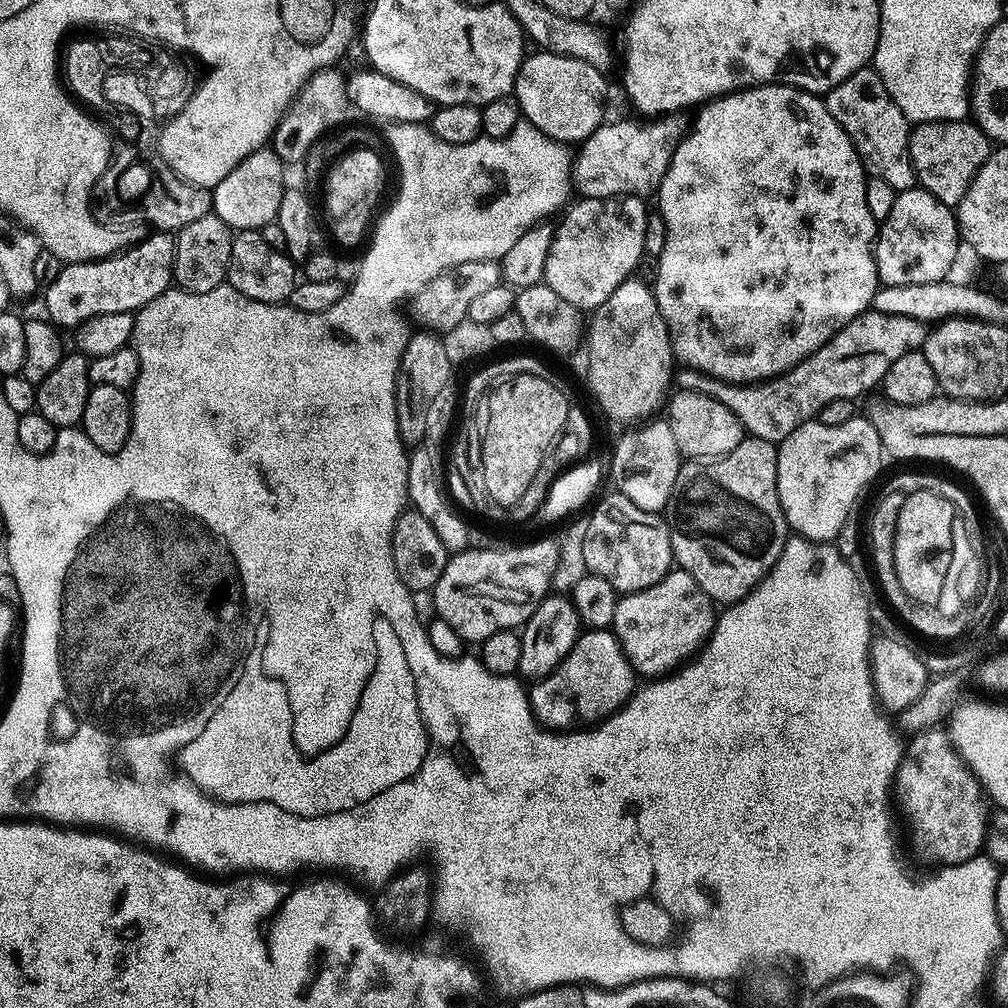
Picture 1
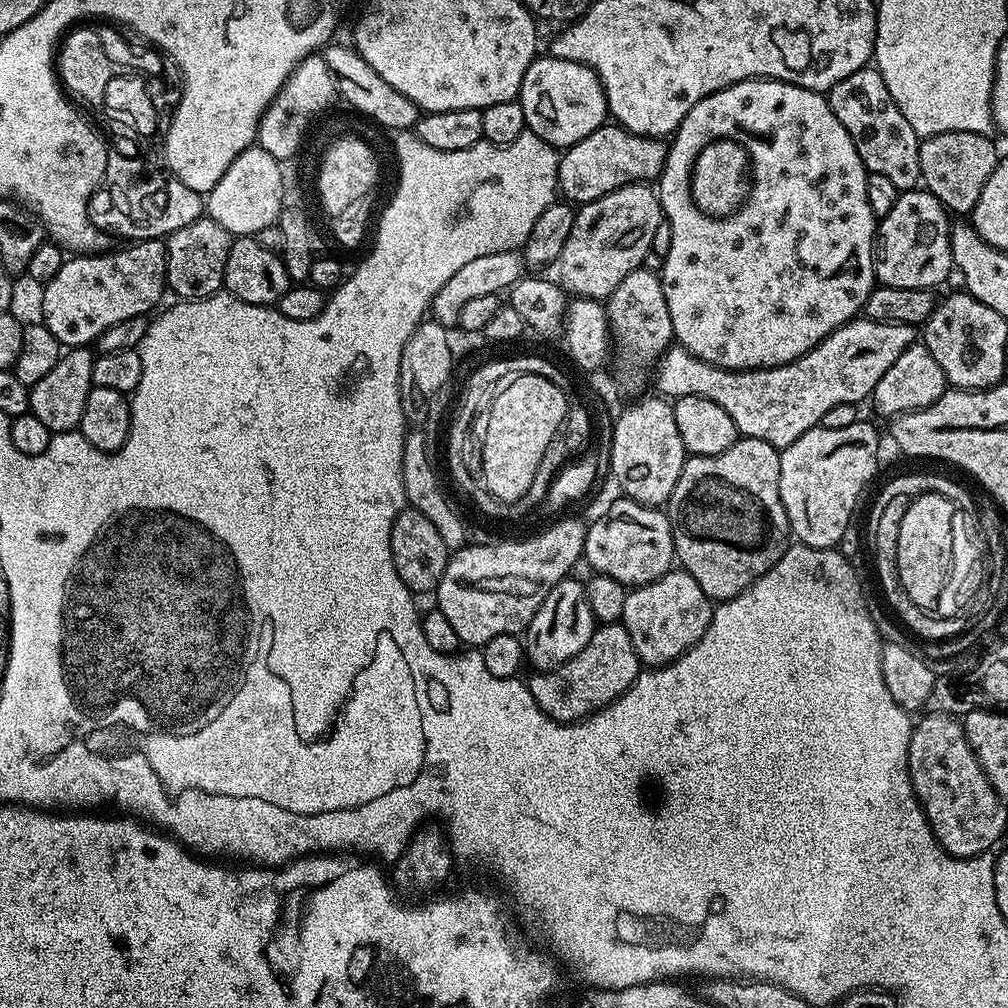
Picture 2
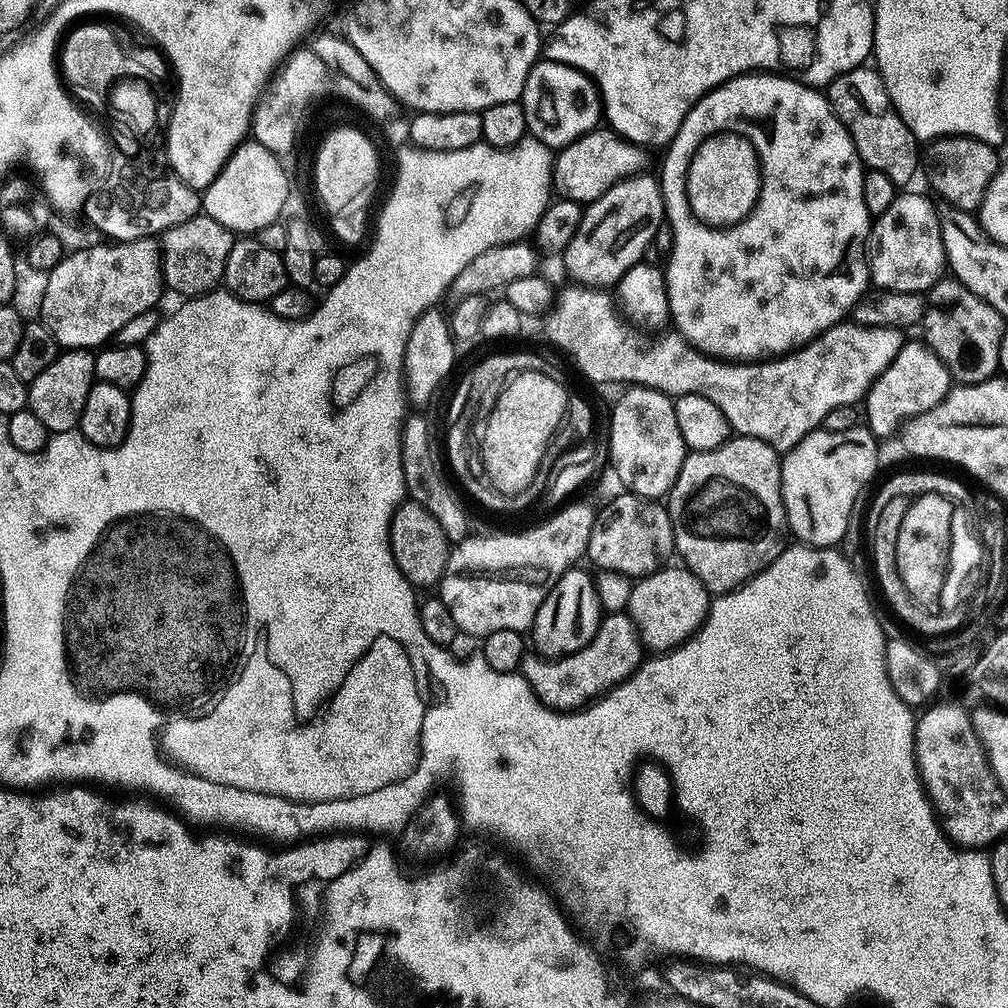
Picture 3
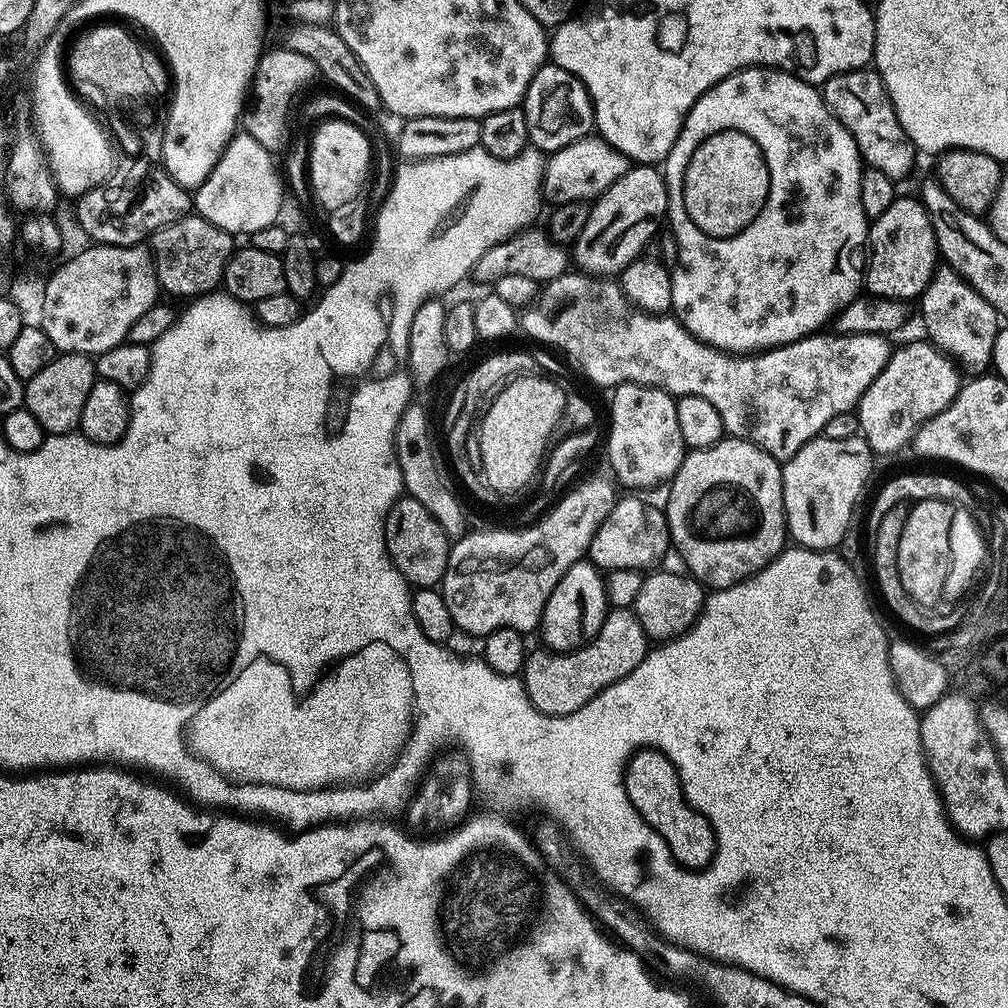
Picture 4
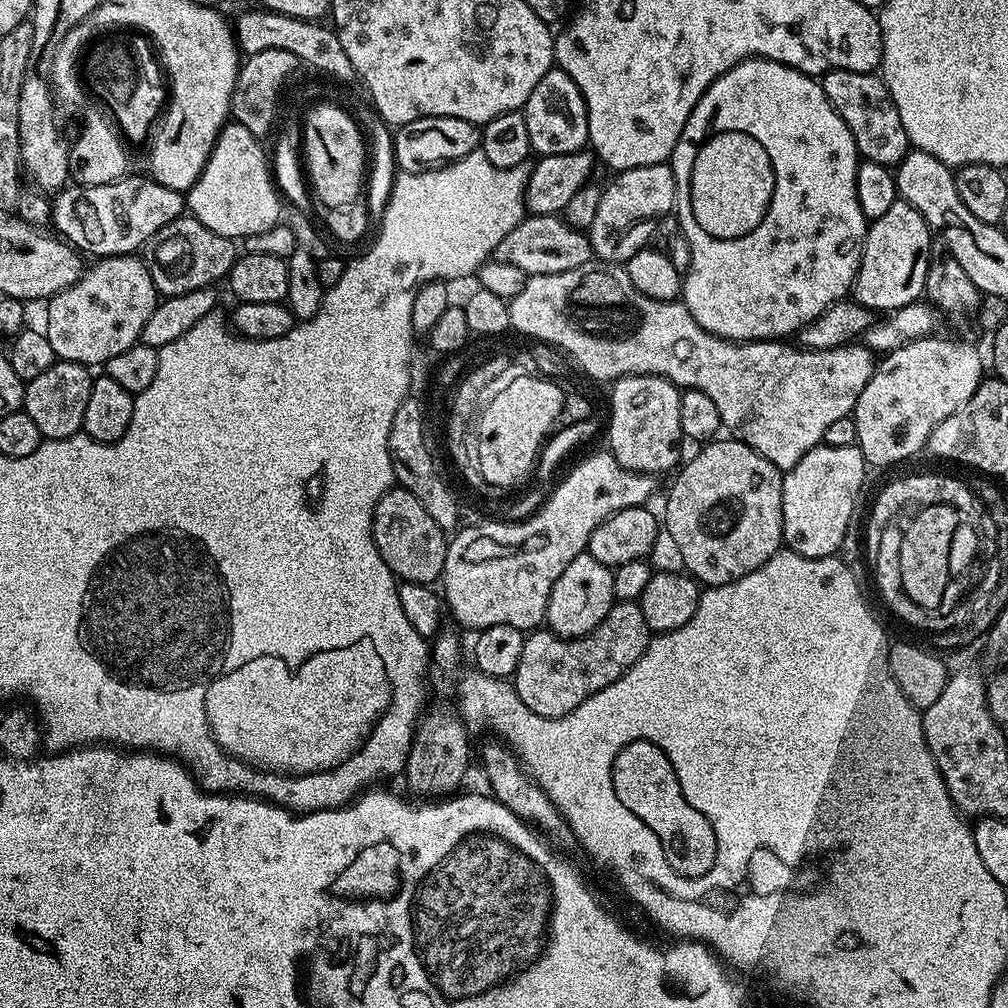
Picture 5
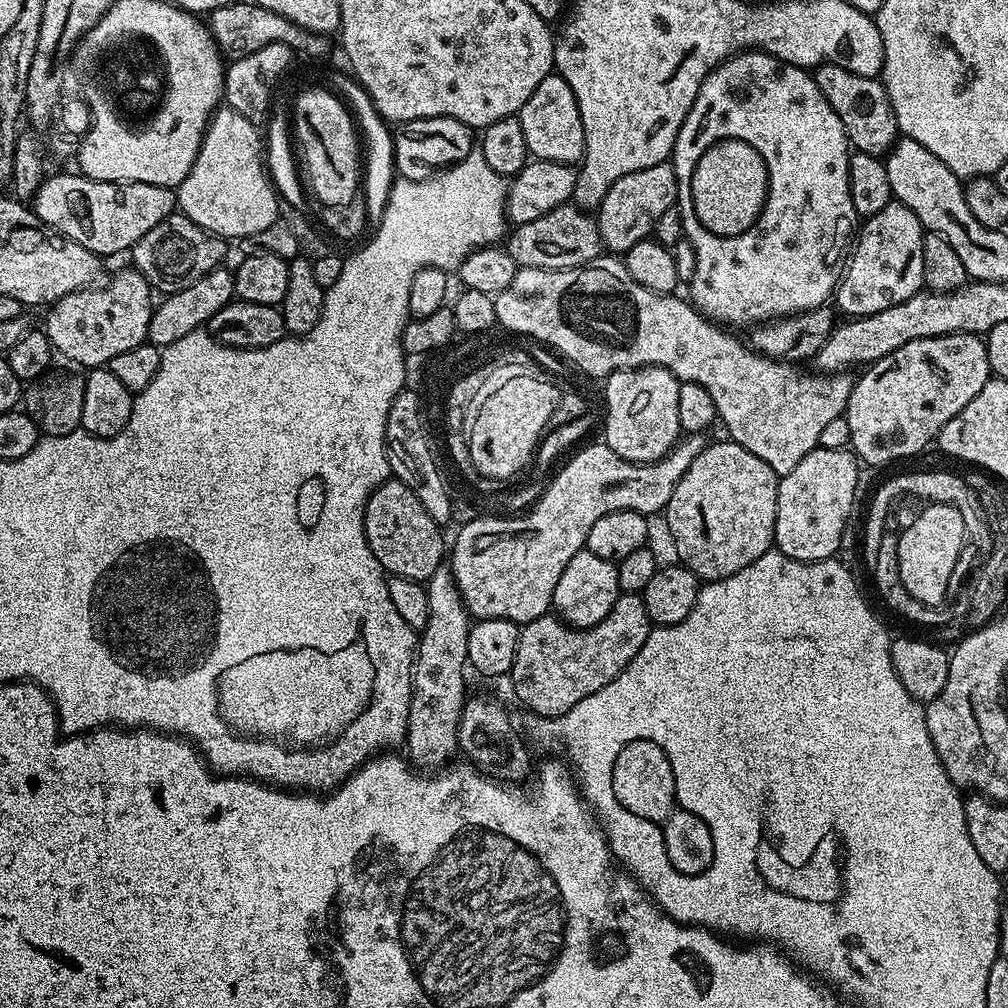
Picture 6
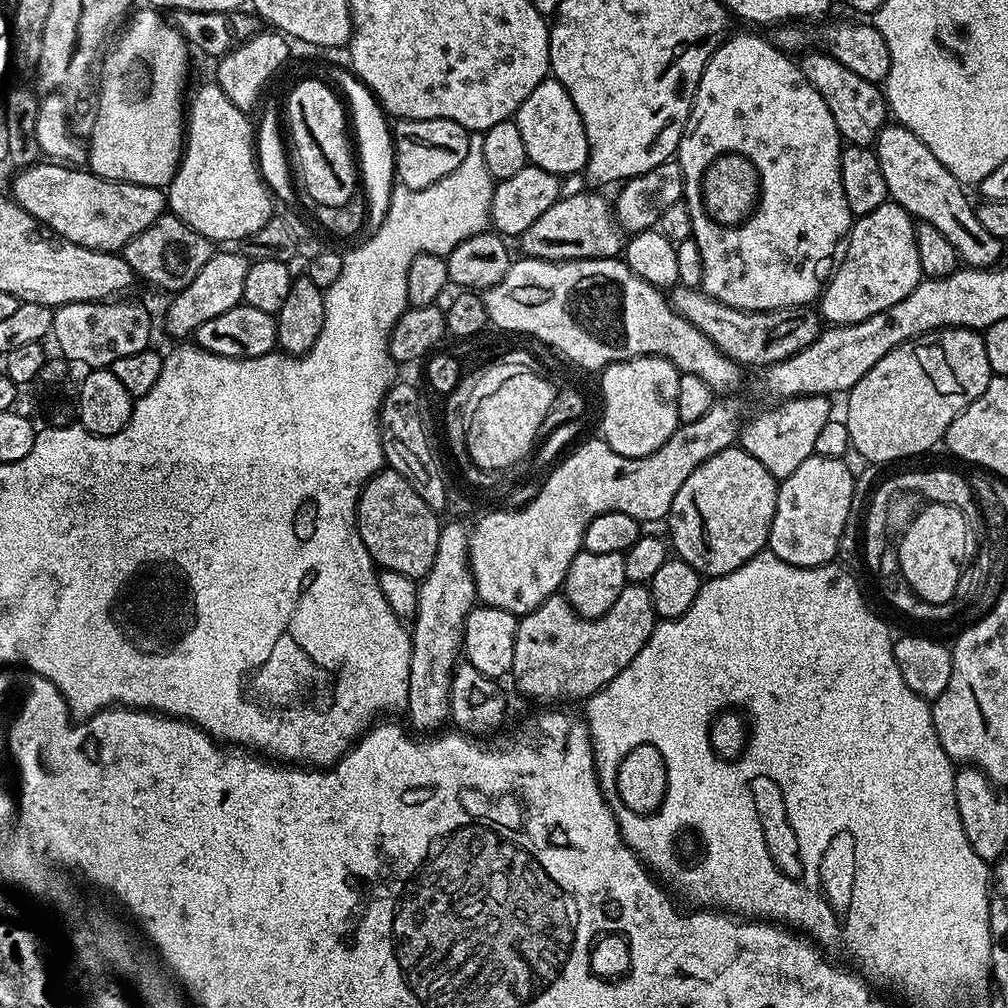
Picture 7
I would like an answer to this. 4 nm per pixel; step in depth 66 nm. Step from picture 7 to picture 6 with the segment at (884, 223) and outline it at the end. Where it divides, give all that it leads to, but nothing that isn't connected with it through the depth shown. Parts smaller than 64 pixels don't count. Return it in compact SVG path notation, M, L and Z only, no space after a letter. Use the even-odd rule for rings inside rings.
M899 202L887 204L878 214L867 217L836 285L835 307L848 318L869 316L878 314L878 310L890 310L890 306L898 306L898 302L906 302L906 298L921 291L924 288L922 242L925 231L918 214Z

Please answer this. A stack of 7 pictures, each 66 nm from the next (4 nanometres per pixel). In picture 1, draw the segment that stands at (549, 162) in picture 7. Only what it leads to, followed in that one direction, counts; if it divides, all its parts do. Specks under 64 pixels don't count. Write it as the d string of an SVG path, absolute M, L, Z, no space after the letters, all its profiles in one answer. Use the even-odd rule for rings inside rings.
M536 50L536 53L525 55L516 75L514 98L520 104L523 119L531 127L539 130L541 136L563 142L565 145L575 145L583 142L588 135L605 123L604 116L604 75L601 69L573 56L560 56L551 50Z

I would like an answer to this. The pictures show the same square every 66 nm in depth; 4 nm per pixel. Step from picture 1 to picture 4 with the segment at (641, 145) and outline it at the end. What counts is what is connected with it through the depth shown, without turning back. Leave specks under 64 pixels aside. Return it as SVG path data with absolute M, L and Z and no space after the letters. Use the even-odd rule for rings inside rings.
M589 134L551 153L543 161L540 191L543 199L547 203L549 200L549 205L552 206L565 204L567 200L592 202L610 186L614 186L614 182L618 182L618 178L622 178L622 174L626 174L629 167L628 157L614 150L599 135Z

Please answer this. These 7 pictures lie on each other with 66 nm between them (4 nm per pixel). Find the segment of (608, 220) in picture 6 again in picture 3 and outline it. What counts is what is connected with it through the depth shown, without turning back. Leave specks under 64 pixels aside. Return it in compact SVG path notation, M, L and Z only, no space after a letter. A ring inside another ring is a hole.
M637 174L630 176L626 180L620 180L610 190L606 190L606 194L599 196L597 200L592 201L583 209L584 217L582 222L578 224L578 234L574 234L574 238L570 242L570 246L564 249L562 259L564 259L564 268L572 275L571 279L577 284L585 286L612 286L617 283L616 274L626 274L624 266L634 267L635 264L641 263L645 259L644 251L653 247L654 241L657 239L658 233L653 228L644 228L640 230L630 242L628 246L620 252L620 256L614 262L614 250L610 250L610 232L598 232L598 222L604 218L604 214L610 210L610 204L622 204L622 188L654 188L660 186L660 181L655 175L644 176L645 174Z

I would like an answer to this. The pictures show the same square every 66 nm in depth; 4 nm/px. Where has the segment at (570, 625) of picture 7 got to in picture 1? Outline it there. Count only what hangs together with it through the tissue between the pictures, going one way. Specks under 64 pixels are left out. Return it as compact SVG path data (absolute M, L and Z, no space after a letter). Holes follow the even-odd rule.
M606 628L581 631L566 658L543 680L530 688L532 715L548 730L576 730L579 724L592 726L619 712L633 695L638 680L616 633Z

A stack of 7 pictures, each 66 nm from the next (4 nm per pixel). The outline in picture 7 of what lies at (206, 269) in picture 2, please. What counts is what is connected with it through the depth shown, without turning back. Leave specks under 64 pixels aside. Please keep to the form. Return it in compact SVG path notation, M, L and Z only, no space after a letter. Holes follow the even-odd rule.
M171 214L159 216L158 219L142 234L130 238L130 242L122 250L125 262L130 266L133 277L145 280L156 288L165 288L168 294L182 291L194 278L198 278L198 270L210 262L214 251L213 241L207 240L198 230L186 226L179 218Z

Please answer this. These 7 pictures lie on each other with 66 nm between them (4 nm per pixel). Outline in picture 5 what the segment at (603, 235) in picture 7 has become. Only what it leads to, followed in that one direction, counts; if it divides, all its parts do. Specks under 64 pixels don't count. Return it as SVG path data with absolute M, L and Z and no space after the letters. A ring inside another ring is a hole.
M525 215L519 224L514 226L498 242L494 249L495 259L510 262L510 266L518 266L525 277L542 274L558 274L566 270L585 267L593 259L592 247L587 235L579 228L571 228L559 215L533 216Z

